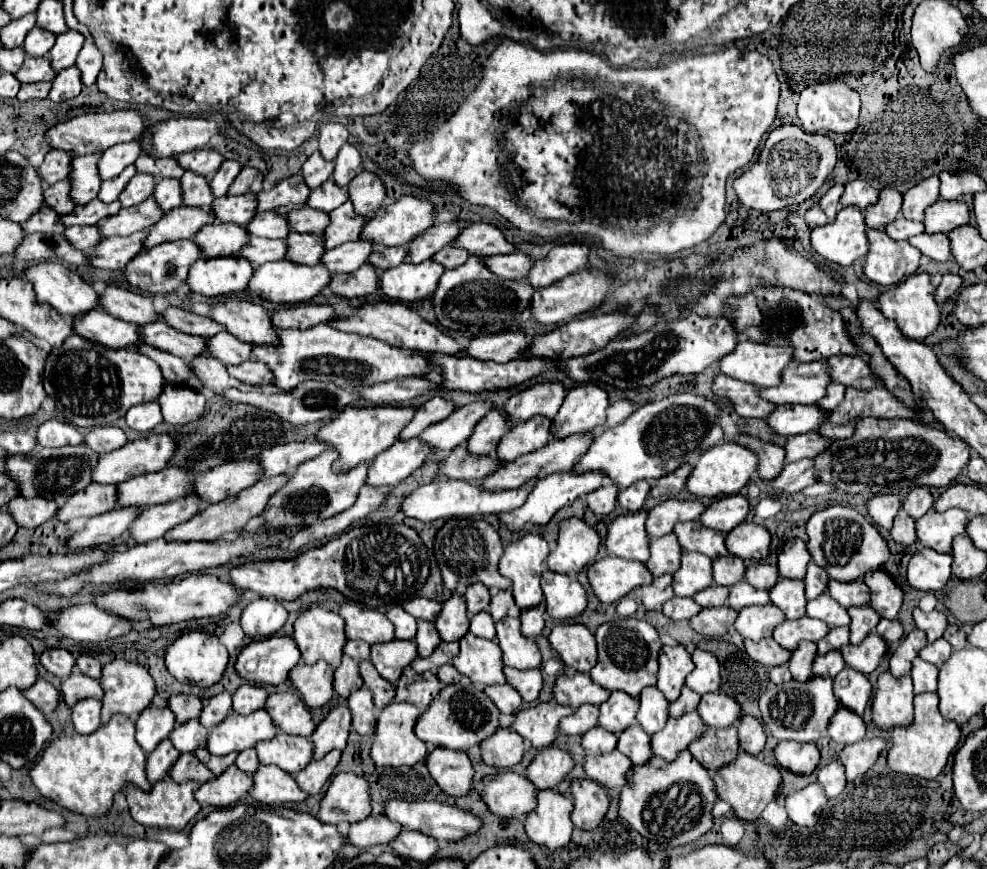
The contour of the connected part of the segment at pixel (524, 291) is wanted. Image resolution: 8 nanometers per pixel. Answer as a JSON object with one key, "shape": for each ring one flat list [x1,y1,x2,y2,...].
{"shape":[[471,256,463,266,443,272,431,300,439,326,453,332,463,332,467,336,485,336,511,330,515,320,527,310,533,292,535,290,529,284,491,276,491,272,483,268,481,258]]}

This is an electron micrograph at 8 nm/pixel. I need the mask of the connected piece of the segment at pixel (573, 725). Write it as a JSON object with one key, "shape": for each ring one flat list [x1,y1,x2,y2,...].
{"shape":[[581,706,575,710,573,716,563,718,561,732,573,734,573,736,583,736,583,732,589,732,597,724,599,724,599,708,597,706]]}

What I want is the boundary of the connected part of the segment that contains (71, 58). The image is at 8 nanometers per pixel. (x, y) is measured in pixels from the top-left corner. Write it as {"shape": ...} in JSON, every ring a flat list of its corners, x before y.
{"shape":[[65,32,59,34,55,40,55,46,51,48,51,68,53,72,61,72,63,68,69,68,75,64,75,56,79,54,79,48,83,46,83,36,79,32]]}

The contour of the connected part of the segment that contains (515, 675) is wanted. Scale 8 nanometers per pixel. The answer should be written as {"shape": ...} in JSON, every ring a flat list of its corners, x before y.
{"shape":[[505,668,507,674,507,682,523,696,525,702,533,702,537,700,541,686,543,686,543,678,541,678,541,670,517,670,517,668]]}

